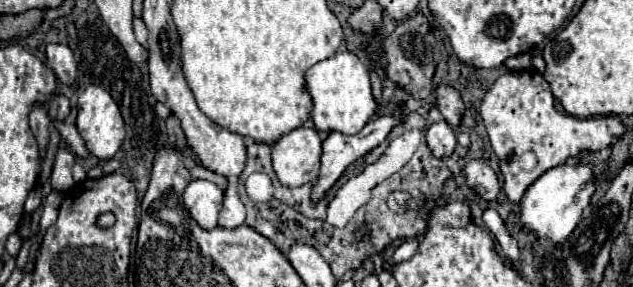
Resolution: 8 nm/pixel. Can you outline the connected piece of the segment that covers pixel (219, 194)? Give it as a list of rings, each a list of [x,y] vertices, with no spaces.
[[[193,180],[183,194],[185,208],[205,230],[217,226],[217,214],[223,206],[223,190],[207,180]]]

